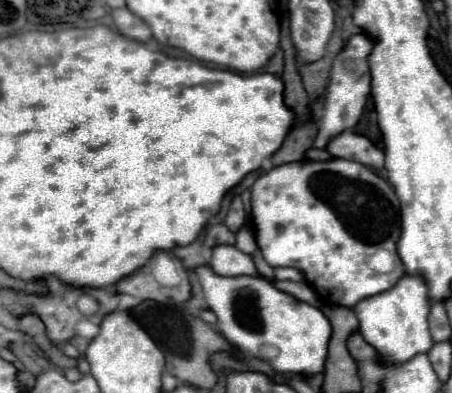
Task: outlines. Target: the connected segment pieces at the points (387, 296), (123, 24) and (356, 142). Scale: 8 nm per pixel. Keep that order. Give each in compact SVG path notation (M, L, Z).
M403 276L395 288L371 296L355 308L355 314L359 316L359 332L365 338L369 346L375 348L381 364L403 364L411 360L417 354L427 354L433 346L433 338L427 324L431 300L427 296L427 284L419 280L419 276Z
M117 8L111 10L111 16L115 20L115 26L119 32L123 32L123 36L139 40L139 42L147 42L151 40L151 30L147 28L147 24L143 24L143 20L139 20L133 12L129 12L127 8Z
M343 132L341 136L337 136L335 140L329 142L327 152L333 154L335 158L347 158L347 160L355 160L361 162L369 168L383 168L383 150L379 150L369 138L355 134L355 132Z

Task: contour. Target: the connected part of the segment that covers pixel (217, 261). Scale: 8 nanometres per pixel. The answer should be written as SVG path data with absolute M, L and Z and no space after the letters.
M215 246L211 256L211 268L221 276L257 276L251 256L237 250L235 246Z

